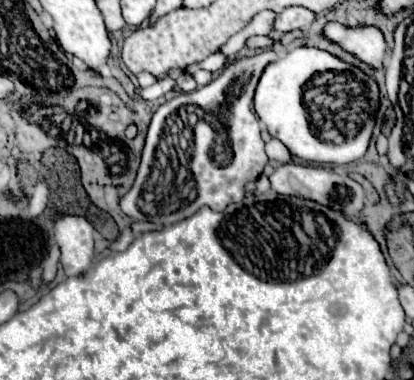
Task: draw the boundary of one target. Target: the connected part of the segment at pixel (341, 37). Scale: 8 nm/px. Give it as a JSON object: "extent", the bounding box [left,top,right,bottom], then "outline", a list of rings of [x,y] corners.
{"extent":[324,21,386,67],"outline":[[[330,21],[324,25],[326,39],[336,41],[346,51],[354,53],[362,61],[370,63],[372,67],[380,67],[386,55],[386,43],[382,33],[376,27],[358,27],[348,29],[336,21]]]}

